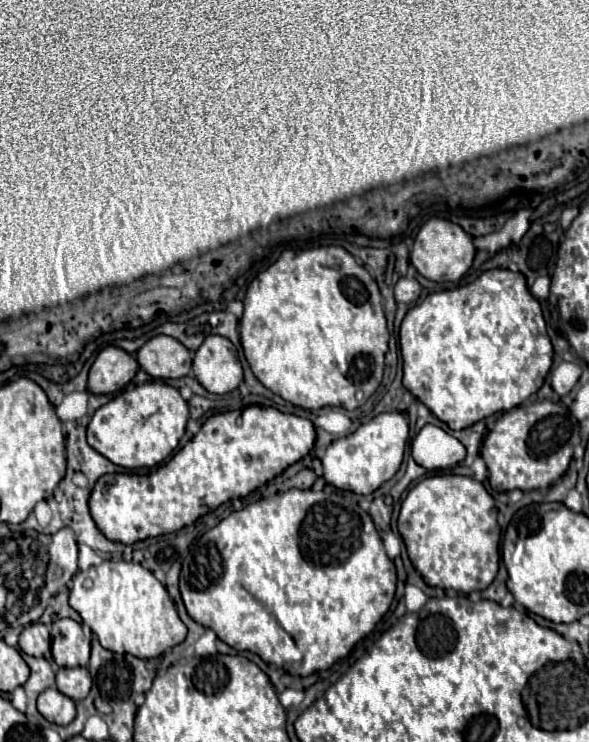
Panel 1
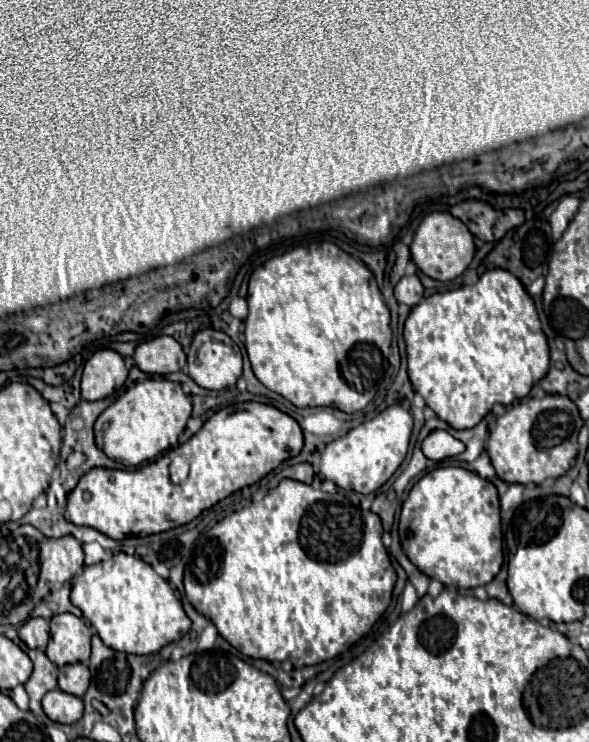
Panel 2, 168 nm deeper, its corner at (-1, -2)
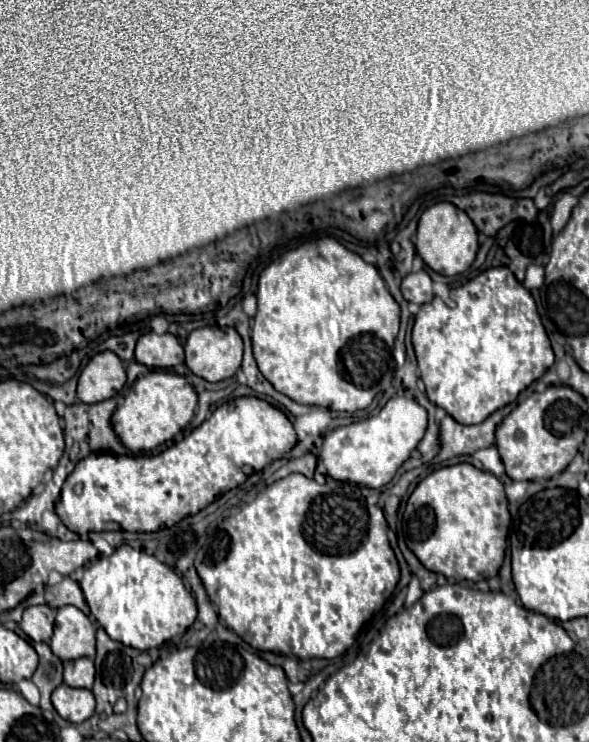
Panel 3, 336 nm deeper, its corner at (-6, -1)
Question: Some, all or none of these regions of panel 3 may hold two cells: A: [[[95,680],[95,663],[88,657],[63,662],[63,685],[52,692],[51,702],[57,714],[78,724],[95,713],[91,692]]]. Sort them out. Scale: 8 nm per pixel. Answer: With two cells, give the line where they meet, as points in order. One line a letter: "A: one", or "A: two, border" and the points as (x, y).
A: two, border (63, 684), (88, 688), (90, 690)

